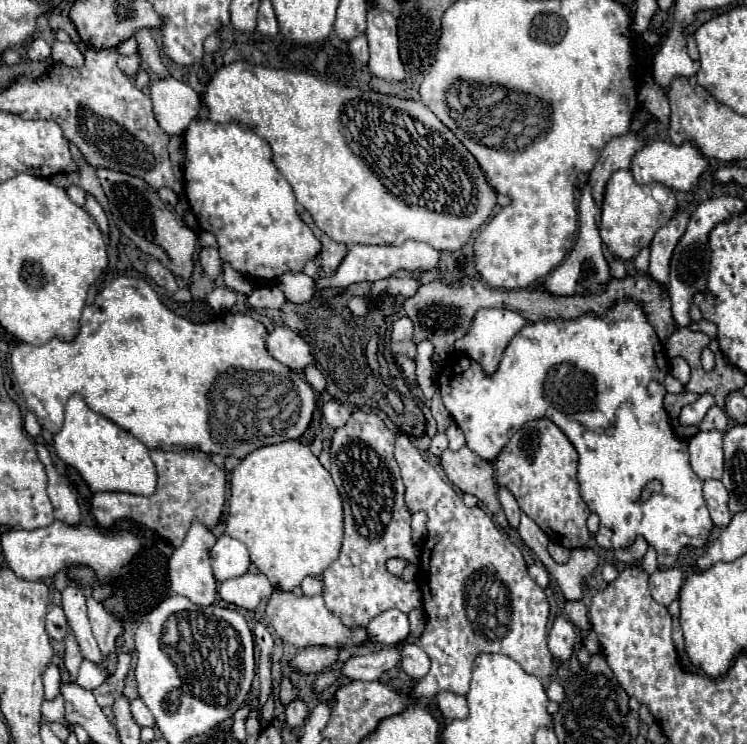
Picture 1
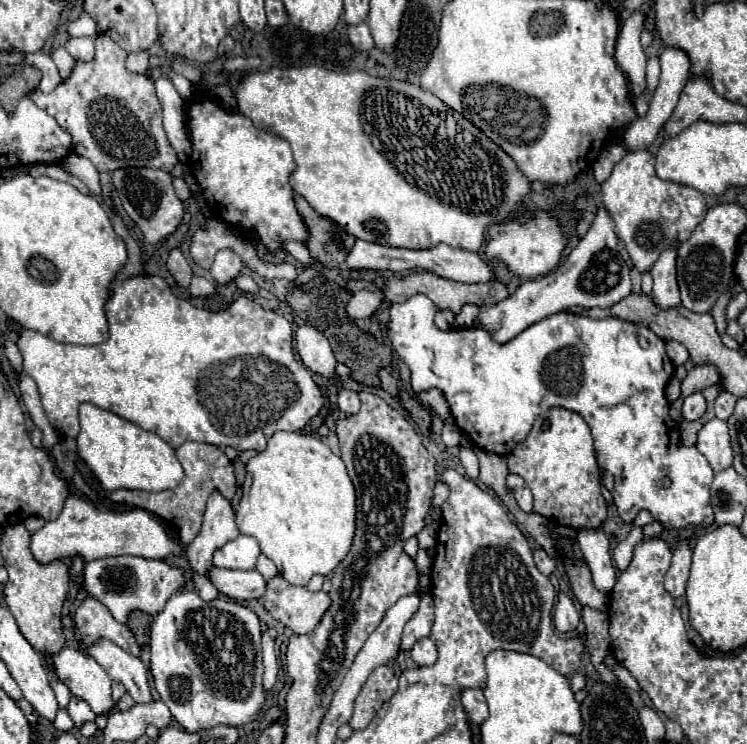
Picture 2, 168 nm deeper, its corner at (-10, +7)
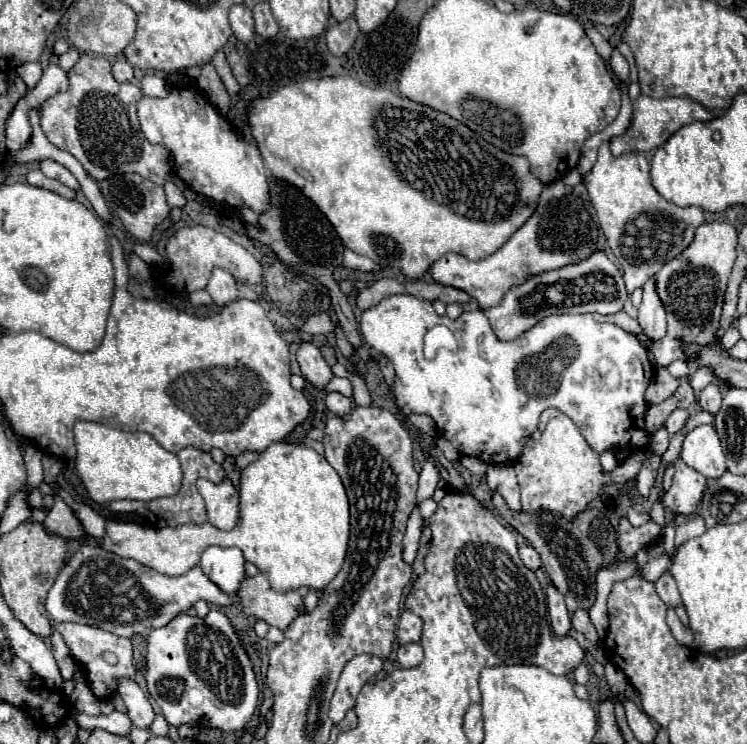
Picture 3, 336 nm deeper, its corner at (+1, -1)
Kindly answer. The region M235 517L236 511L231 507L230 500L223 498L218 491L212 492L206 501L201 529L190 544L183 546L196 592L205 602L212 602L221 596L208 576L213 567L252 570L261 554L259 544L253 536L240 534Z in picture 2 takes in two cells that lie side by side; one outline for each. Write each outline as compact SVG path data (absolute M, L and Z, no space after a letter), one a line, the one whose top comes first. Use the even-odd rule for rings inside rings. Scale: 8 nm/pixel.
M218 491L212 492L211 496L209 496L206 501L201 529L190 544L183 546L183 552L187 558L187 562L189 562L188 565L189 570L191 570L191 578L197 589L196 592L201 599L205 600L205 602L212 602L213 600L216 600L217 597L221 596L217 591L217 588L215 588L215 585L211 583L208 573L210 573L210 570L214 567L213 553L216 552L220 546L227 544L227 542L237 538L240 534L235 517L236 511L231 507L230 500L223 498Z
M239 534L213 553L213 565L230 570L252 570L260 554L259 544L253 536Z

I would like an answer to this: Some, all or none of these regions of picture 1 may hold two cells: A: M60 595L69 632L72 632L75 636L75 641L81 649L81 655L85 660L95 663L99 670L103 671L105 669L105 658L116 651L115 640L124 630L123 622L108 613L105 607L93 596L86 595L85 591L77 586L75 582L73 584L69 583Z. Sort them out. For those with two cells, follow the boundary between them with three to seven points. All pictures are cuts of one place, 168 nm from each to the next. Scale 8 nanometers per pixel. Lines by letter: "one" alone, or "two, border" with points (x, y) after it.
A: two, border (86, 595), (86, 613), (91, 632), (97, 646), (105, 657)

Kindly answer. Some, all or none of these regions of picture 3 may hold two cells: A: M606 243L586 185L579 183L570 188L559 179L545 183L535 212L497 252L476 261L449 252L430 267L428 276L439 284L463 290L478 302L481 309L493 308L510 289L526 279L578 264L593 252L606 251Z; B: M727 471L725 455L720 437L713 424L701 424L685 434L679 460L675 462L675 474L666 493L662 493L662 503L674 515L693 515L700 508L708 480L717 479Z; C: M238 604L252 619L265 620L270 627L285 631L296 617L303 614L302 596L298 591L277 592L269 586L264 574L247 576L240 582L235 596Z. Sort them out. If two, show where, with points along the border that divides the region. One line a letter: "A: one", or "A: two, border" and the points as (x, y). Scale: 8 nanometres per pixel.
A: one
B: two, border (679, 459), (682, 459), (689, 466), (699, 471), (707, 480)
C: one

